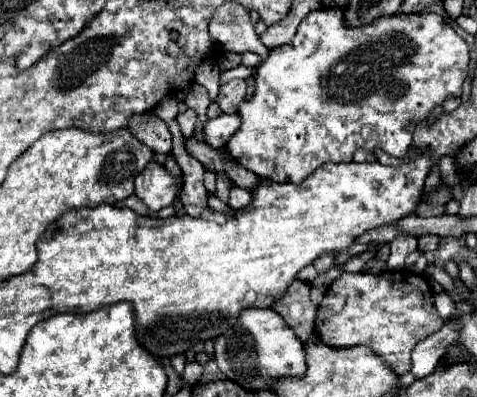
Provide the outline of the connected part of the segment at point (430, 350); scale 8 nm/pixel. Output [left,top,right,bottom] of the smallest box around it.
[410,320,458,380]

